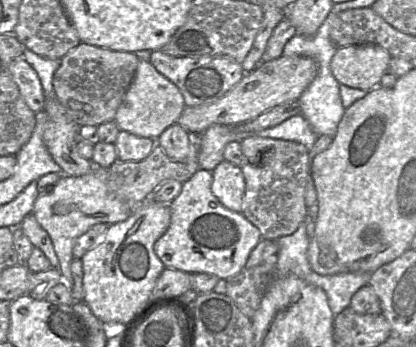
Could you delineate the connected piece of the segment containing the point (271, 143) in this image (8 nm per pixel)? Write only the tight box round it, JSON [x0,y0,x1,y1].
[240,135,309,240]

